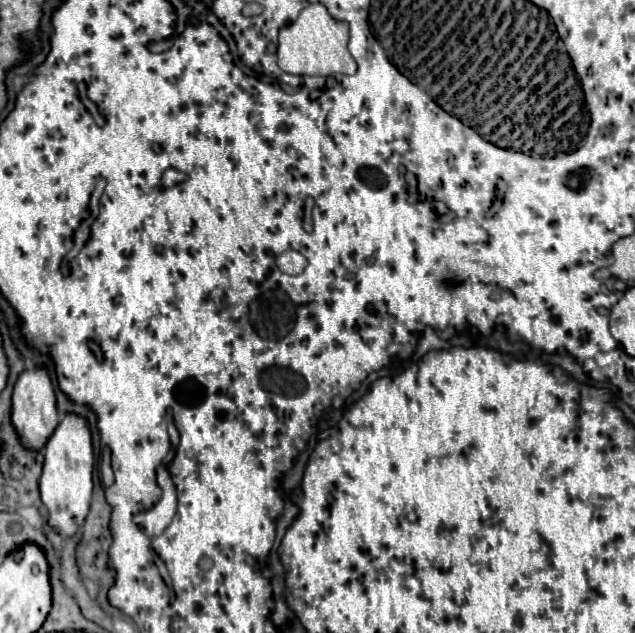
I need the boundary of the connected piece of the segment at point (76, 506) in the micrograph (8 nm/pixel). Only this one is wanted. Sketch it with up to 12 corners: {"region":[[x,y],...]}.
{"region":[[66,415],[44,447],[48,525],[74,537],[92,499],[92,439]]}

